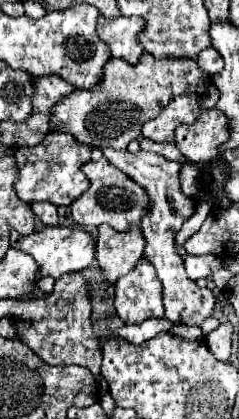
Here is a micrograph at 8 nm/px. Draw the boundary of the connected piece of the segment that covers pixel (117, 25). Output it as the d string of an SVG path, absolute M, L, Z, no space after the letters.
M98 18L98 38L108 44L110 56L112 58L124 58L130 64L136 64L138 58L142 56L140 44L136 42L136 34L142 30L144 22L140 18L116 18L116 20L106 20Z

